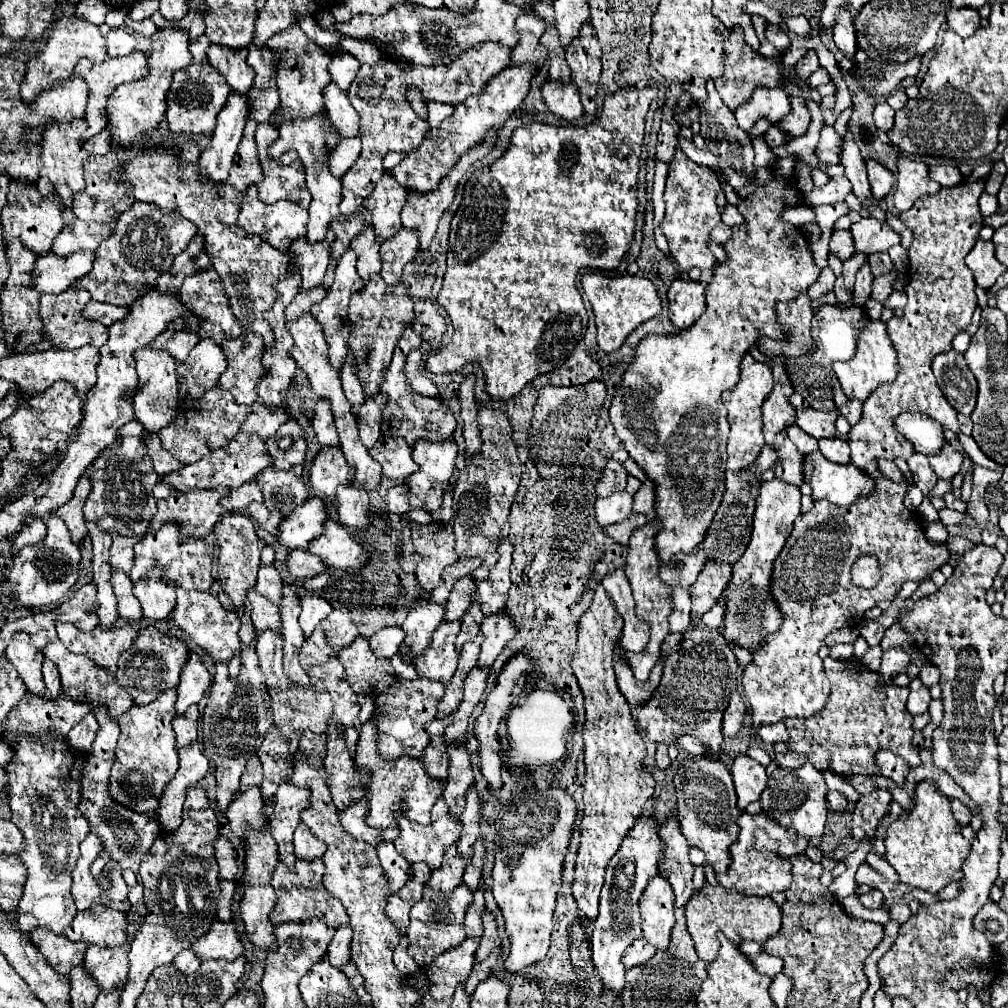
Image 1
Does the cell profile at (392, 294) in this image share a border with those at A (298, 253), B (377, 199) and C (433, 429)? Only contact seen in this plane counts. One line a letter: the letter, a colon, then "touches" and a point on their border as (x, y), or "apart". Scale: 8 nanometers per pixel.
A: apart
B: apart
C: touches (391, 357)

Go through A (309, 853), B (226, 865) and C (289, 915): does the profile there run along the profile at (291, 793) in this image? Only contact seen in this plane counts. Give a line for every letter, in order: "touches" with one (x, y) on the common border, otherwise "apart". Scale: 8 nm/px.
A: touches (292, 842)
B: apart
C: touches (287, 866)

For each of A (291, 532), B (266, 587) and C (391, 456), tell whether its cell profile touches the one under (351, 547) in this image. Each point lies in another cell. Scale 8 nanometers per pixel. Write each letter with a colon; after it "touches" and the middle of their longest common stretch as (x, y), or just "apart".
A: touches (319, 534)
B: apart
C: apart

